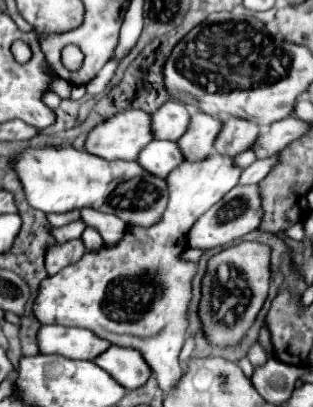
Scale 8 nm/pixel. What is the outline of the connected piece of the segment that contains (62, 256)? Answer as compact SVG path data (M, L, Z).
M70 240L62 246L50 246L46 252L46 270L48 276L58 274L64 266L80 260L86 252L86 246L82 240Z

